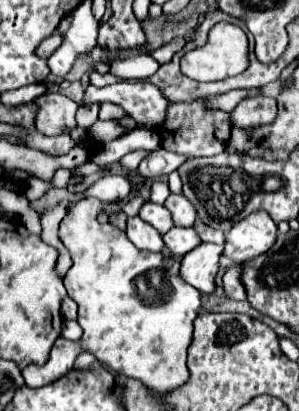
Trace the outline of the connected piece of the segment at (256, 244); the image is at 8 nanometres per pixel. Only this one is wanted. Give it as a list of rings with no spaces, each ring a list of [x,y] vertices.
[[[252,212],[248,218],[240,220],[226,236],[224,256],[236,264],[248,262],[272,248],[276,242],[276,224],[268,212]]]

